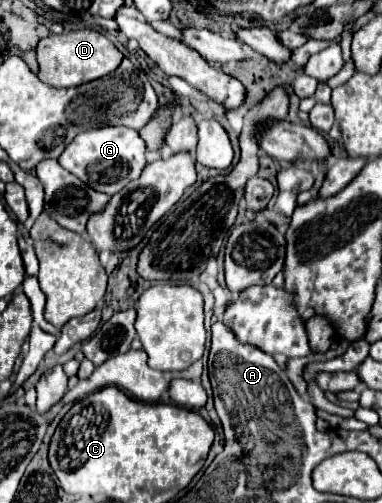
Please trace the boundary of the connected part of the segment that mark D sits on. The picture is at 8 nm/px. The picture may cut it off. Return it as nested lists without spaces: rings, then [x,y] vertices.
[[[72,30],[64,34],[50,34],[36,46],[40,72],[38,78],[48,86],[80,86],[114,72],[122,62],[122,52],[98,30]]]

